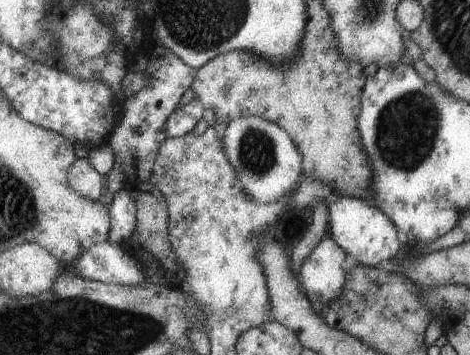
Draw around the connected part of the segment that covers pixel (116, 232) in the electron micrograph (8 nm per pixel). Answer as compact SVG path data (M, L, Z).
M125 189L116 191L113 195L112 203L109 206L111 235L108 237L108 242L122 246L125 241L134 239L136 205Z

